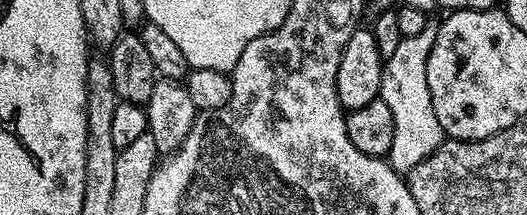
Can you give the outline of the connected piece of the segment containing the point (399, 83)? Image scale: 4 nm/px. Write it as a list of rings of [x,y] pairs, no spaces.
[[[428,21],[422,33],[404,37],[397,51],[384,60],[384,76],[379,99],[386,101],[386,105],[390,105],[390,113],[394,113],[394,145],[390,145],[386,159],[395,171],[401,173],[411,171],[414,165],[418,165],[426,156],[434,153],[434,149],[438,149],[446,138],[442,125],[438,125],[438,117],[434,113],[434,101],[430,101],[430,85],[426,85],[426,61],[430,57],[430,49],[434,49],[436,29],[437,24]]]

